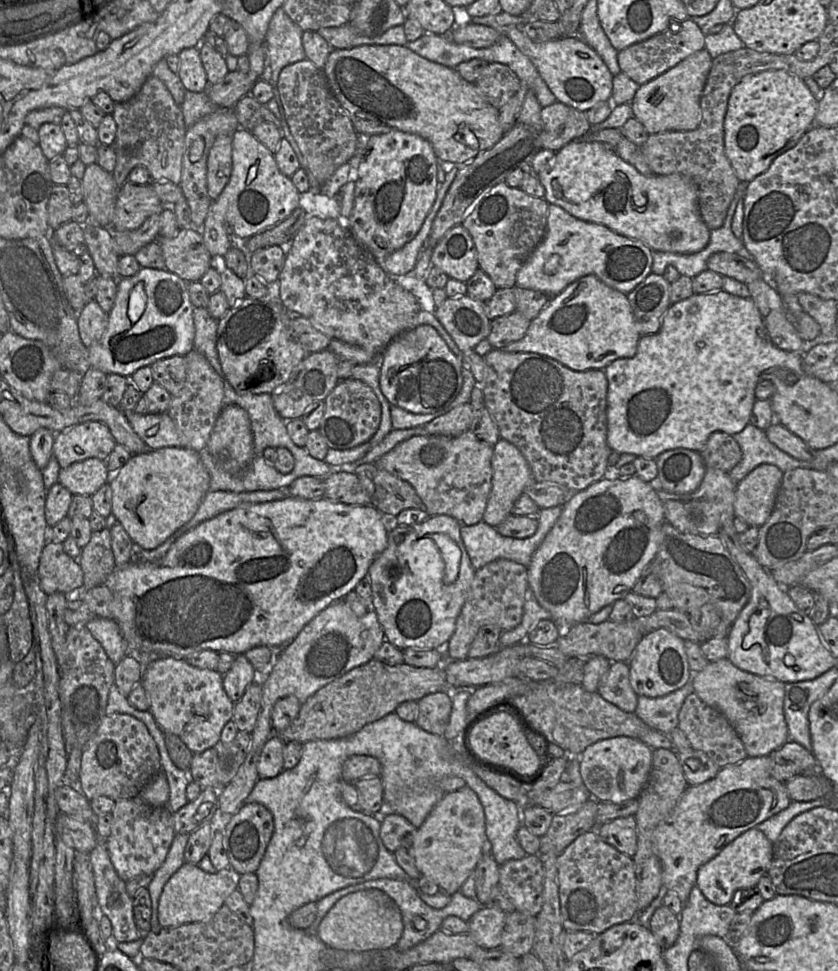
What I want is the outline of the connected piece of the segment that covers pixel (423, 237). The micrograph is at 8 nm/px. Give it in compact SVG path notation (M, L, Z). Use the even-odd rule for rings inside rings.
M459 166L452 168L446 175L445 181L439 185L435 203L417 235L402 248L389 254L384 259L377 259L383 269L391 276L404 276L412 272L416 267L421 251L428 244L434 219L443 203L446 193L457 175L458 169Z

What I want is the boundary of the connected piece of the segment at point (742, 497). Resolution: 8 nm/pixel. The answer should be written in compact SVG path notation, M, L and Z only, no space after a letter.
M773 464L754 468L736 486L734 515L749 526L762 526L771 515L783 472Z

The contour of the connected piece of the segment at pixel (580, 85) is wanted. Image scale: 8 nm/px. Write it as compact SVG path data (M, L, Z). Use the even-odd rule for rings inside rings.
M517 25L502 26L501 33L529 58L558 102L586 112L598 104L611 101L613 75L595 50L578 35L534 42Z

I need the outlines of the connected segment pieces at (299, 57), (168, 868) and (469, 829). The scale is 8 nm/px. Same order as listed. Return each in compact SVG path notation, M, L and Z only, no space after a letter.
M280 7L275 11L270 20L265 47L268 63L272 72L272 77L269 82L273 87L273 98L278 105L281 115L279 120L281 122L282 136L290 143L295 151L301 168L307 171L307 161L293 139L278 91L278 79L282 69L288 65L307 59L302 44L303 32L304 31L291 20L283 8Z
M175 834L167 856L160 868L153 874L147 889L151 898L151 931L158 932L162 929L158 921L158 901L163 887L170 877L185 863L184 850L189 834Z
M468 786L447 792L417 828L410 854L423 877L434 881L448 895L460 888L476 869L486 837L485 814L477 794Z

